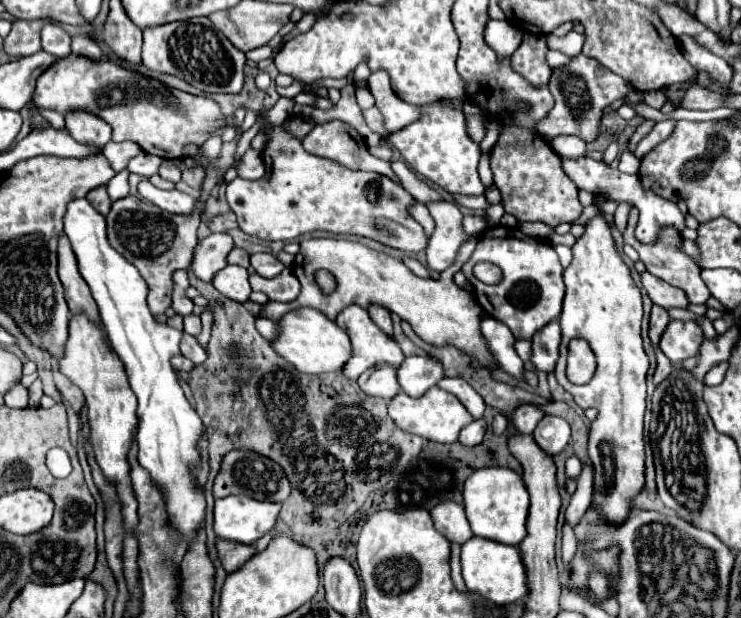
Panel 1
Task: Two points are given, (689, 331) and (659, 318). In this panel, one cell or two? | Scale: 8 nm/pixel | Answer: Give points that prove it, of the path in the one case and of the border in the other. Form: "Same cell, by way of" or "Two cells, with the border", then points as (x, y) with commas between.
Two cells, with the border (658, 348), (658, 344), (661, 340), (662, 334), (664, 333), (664, 330), (667, 328), (667, 325), (670, 323), (671, 320)

